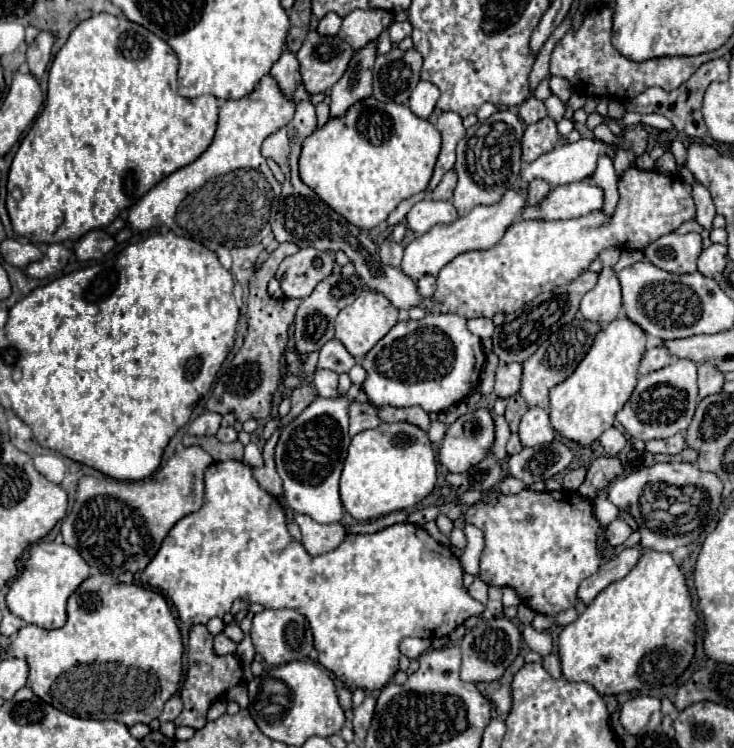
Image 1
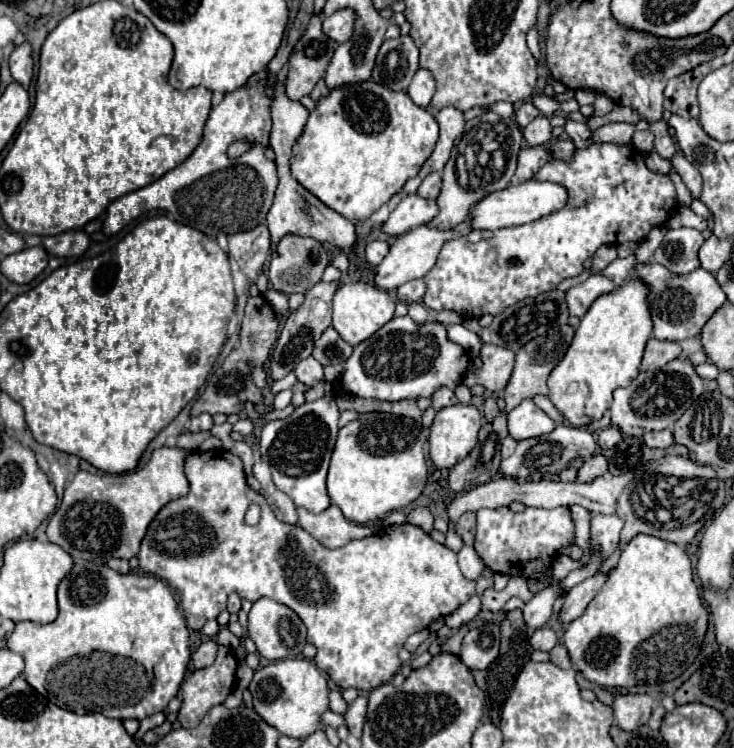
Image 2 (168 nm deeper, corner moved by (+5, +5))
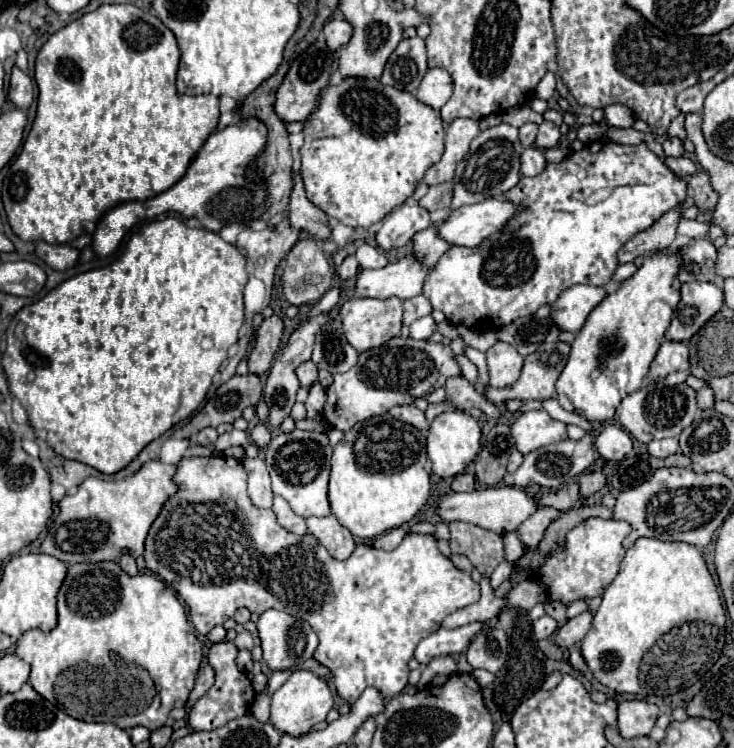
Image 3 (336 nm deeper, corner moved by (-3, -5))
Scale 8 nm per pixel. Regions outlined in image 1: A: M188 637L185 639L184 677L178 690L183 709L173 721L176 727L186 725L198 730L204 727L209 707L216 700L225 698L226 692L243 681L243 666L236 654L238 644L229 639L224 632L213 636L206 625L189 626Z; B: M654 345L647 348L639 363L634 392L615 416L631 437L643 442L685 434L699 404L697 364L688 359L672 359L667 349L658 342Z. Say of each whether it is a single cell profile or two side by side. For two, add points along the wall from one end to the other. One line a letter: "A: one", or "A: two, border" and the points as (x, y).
A: two, border (214, 636), (212, 644), (213, 650), (217, 654), (234, 654)
B: two, border (672, 360), (662, 368), (639, 374)

